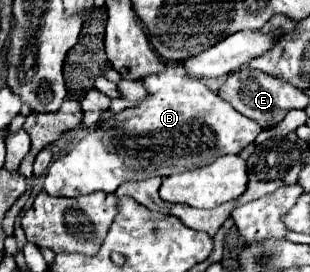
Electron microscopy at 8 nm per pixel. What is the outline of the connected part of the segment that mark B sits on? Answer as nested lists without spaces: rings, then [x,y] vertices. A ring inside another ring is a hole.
[[[182,63],[168,65],[168,71],[162,75],[150,75],[144,79],[146,89],[150,91],[148,99],[142,99],[140,107],[126,109],[98,125],[98,129],[90,131],[70,153],[56,159],[44,177],[44,191],[54,197],[80,197],[96,191],[114,193],[118,185],[126,181],[142,181],[150,177],[170,177],[174,173],[198,169],[210,165],[214,159],[222,155],[238,155],[244,147],[254,143],[262,127],[258,123],[246,119],[236,113],[230,103],[212,93],[200,79],[192,79]]]

